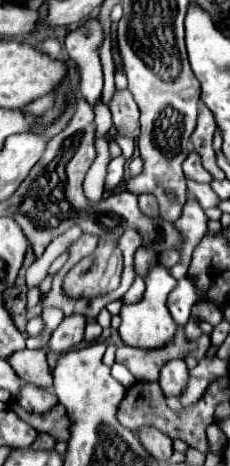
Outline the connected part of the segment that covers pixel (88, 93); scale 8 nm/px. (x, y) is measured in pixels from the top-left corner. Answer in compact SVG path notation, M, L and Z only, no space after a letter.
M98 18L84 22L78 30L66 36L66 52L80 66L82 98L96 106L96 100L102 94L102 62L100 62L100 46L104 42L104 28Z

